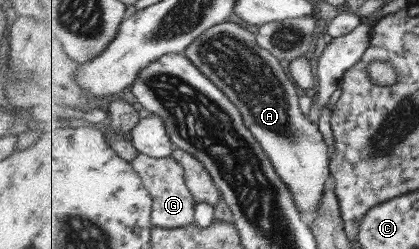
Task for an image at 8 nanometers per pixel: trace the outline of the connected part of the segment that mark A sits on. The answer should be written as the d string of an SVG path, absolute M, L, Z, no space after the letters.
M225 22L211 29L207 29L193 45L185 52L186 56L197 66L199 70L224 90L225 95L240 109L244 117L245 125L261 143L265 153L272 159L277 173L289 184L307 222L316 218L318 205L324 196L325 185L331 175L331 150L327 144L324 133L319 131L317 124L311 122L299 109L299 97L297 89L287 77L286 67L283 67L281 59L275 57L267 49L263 49L257 43L257 34L251 33L249 29L237 25L237 23Z

